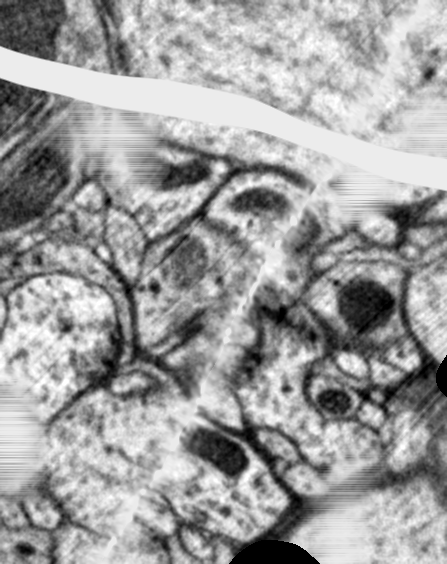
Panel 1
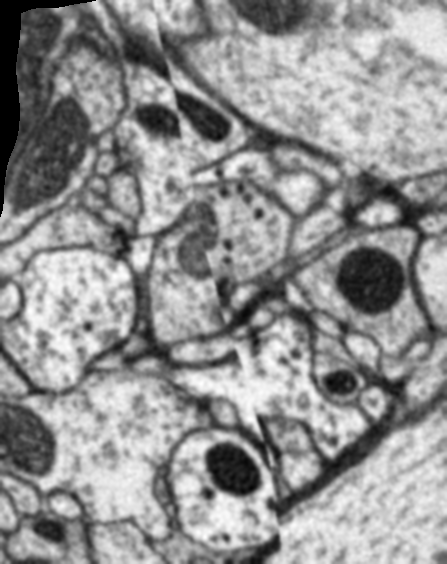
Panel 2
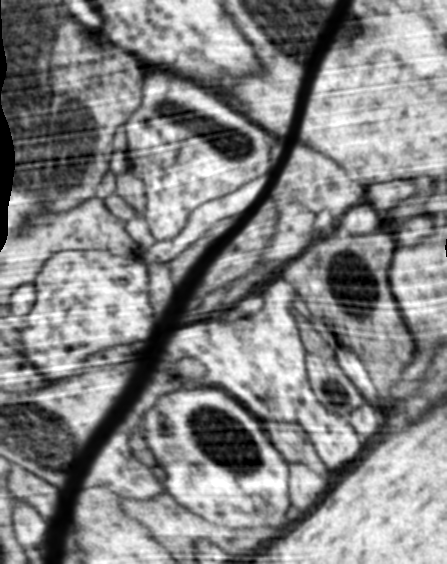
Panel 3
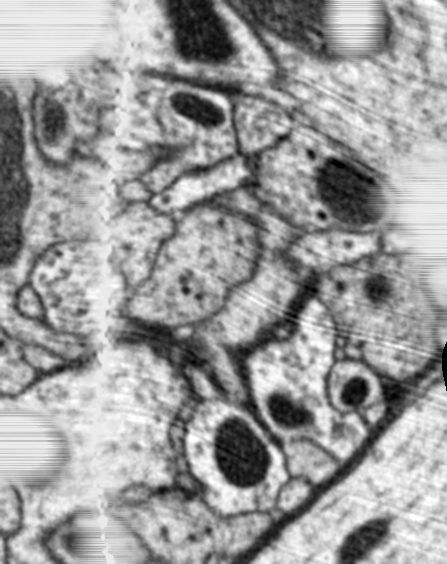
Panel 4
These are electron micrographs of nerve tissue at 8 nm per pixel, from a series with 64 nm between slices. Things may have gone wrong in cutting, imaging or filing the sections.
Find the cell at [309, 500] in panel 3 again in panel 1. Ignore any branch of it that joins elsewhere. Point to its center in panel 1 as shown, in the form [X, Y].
[303, 480]

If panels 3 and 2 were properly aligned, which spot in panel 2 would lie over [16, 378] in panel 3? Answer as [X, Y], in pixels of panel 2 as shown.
[14, 382]

